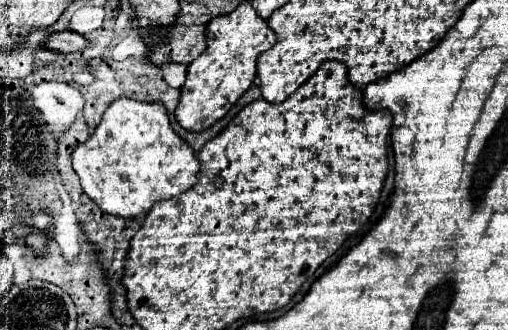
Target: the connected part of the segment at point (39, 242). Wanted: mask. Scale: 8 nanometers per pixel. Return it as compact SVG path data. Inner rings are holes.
M33 230L33 232L29 232L29 234L23 238L23 242L25 242L29 248L33 248L33 252L39 254L39 256L45 252L43 248L45 248L45 242L47 242L47 240L45 240L47 236L43 236L43 234L45 234L43 230L41 230L41 232Z

